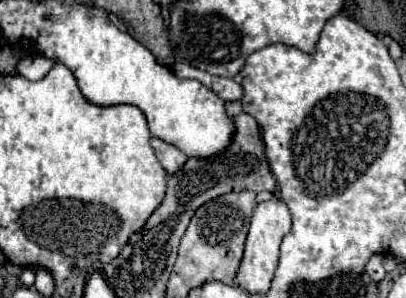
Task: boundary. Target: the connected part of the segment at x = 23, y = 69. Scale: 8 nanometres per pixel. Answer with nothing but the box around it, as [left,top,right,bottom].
[17,55,53,81]

